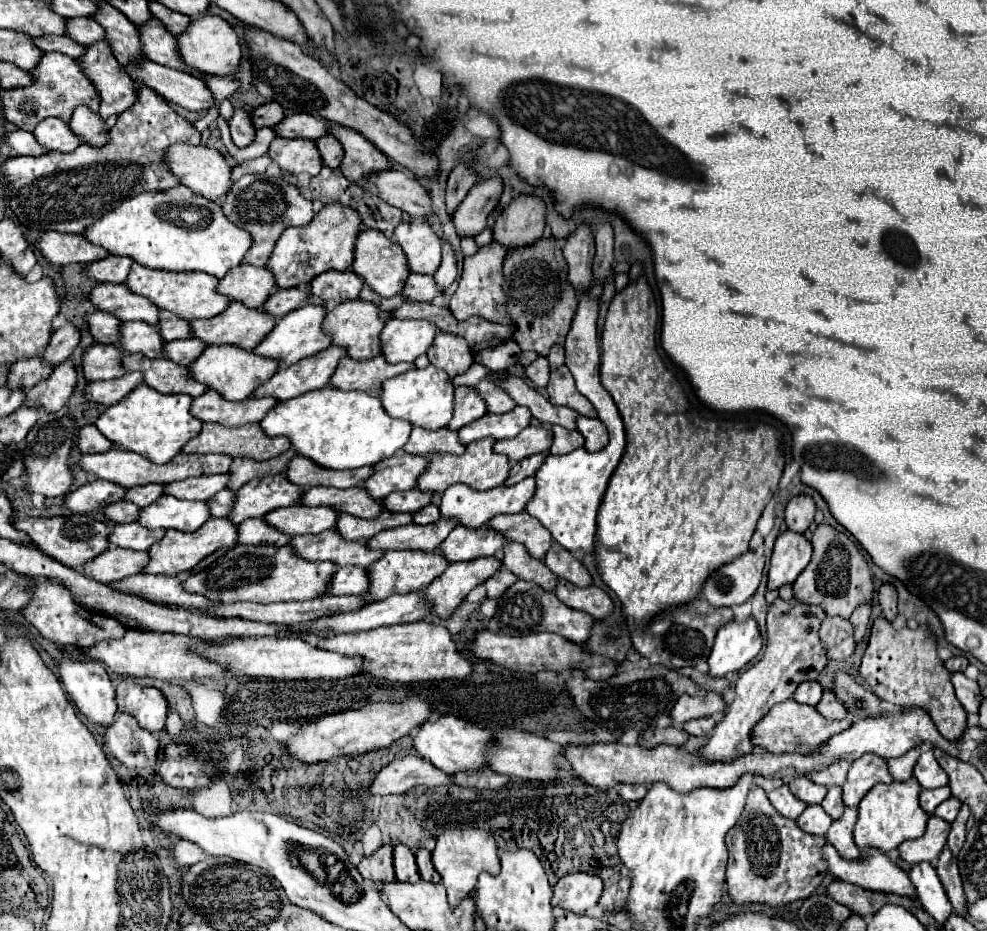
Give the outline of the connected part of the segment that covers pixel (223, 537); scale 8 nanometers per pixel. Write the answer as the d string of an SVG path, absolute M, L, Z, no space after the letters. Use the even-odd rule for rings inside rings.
M209 518L209 522L205 522L205 526L201 526L201 530L197 530L193 534L181 534L177 530L167 530L165 536L161 538L161 542L155 542L147 550L149 552L149 564L141 572L143 574L179 576L181 572L193 570L193 566L197 566L203 558L207 558L215 550L231 548L235 544L237 544L237 526L233 526L225 518Z

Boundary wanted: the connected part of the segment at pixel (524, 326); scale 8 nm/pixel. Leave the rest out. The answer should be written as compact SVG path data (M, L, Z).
M541 238L533 246L525 246L525 248L509 252L509 256L505 258L505 264L503 264L503 272L505 272L505 294L509 298L507 312L517 322L515 342L521 346L523 352L531 350L531 352L537 352L539 356L547 356L553 344L565 342L565 336L571 328L571 320L577 310L577 294L575 294L573 286L569 286L569 282L567 282L567 262L561 254L561 250L555 246L553 238Z

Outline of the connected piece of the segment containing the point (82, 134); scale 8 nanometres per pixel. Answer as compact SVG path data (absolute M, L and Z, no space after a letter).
M79 106L71 120L69 120L69 128L73 130L73 134L77 134L83 144L89 144L89 146L105 146L107 142L107 132L105 132L105 122L99 118L97 112L91 112L89 108L85 106Z

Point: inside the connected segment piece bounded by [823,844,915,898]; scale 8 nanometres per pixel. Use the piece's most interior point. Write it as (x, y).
(875, 871)

